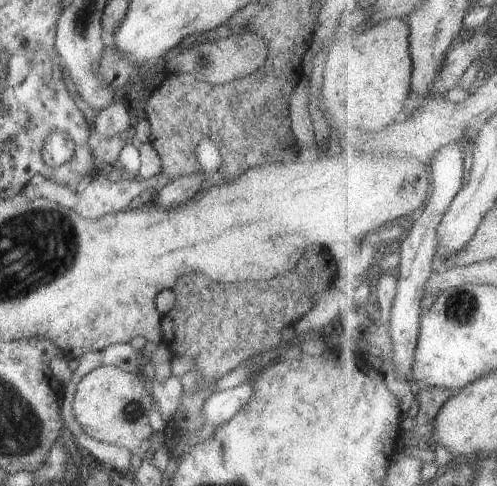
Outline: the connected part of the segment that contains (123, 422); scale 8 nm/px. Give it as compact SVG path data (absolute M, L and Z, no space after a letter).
M99 365L90 372L85 374L82 379L76 384L75 390L72 390L74 399L72 400L72 411L75 420L83 429L83 432L92 439L103 441L109 444L114 444L120 447L128 448L130 451L136 448L148 439L153 430L149 425L149 412L154 406L156 408L153 397L149 391L150 388L145 388L144 382L137 376L136 373L128 373L113 365Z

